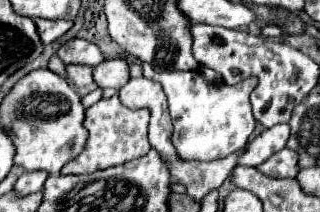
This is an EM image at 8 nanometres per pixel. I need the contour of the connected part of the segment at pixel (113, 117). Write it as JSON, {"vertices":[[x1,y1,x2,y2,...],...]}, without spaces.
{"vertices":[[113,96,111,100,99,100,97,104,85,110,83,126,87,128,89,136,83,152,75,160,69,160,65,164,61,174,91,174,145,156,151,150,151,144,147,140,147,124,147,110,129,110,119,102,117,96]]}

